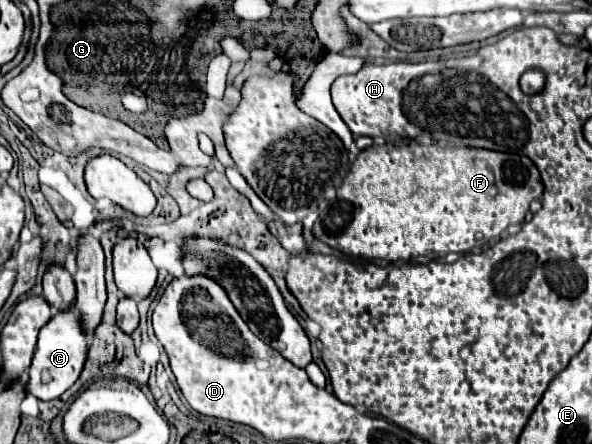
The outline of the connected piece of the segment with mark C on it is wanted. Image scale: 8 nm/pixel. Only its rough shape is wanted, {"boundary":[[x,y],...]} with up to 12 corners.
{"boundary":[[73,307],[39,331],[27,393],[43,401],[79,379],[89,337]]}

